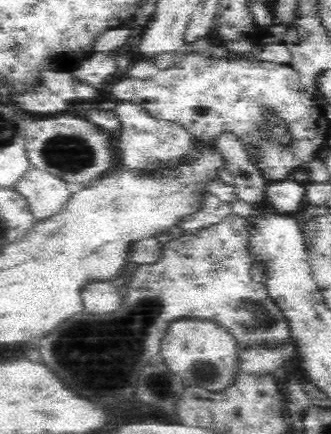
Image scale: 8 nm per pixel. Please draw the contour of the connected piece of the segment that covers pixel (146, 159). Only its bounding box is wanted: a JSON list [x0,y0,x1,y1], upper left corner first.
[113,101,198,168]

